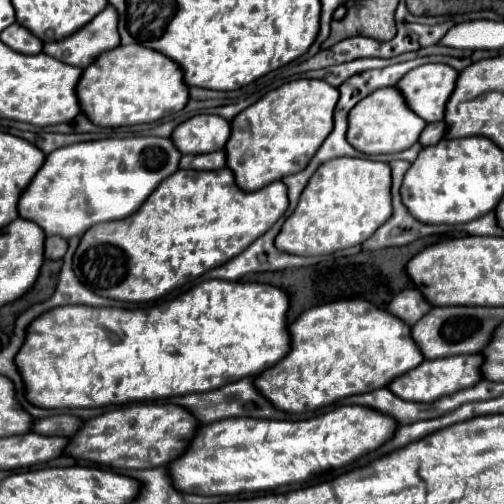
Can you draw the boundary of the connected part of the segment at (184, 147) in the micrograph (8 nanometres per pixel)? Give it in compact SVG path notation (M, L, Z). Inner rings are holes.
M198 114L182 122L174 134L172 142L182 154L206 154L222 150L230 138L230 124L222 116Z

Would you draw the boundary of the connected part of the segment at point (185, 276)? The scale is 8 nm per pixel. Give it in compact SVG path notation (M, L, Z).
M228 168L218 172L178 170L168 176L132 216L92 226L82 236L74 254L74 272L80 282L98 296L120 302L154 302L246 250L256 238L270 230L286 208L288 196L282 182L272 182L256 192L242 192L236 188Z

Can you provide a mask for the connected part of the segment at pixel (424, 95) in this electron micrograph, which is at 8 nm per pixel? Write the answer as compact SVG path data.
M424 64L410 70L398 88L408 106L426 122L444 120L446 102L456 88L458 72L448 64Z

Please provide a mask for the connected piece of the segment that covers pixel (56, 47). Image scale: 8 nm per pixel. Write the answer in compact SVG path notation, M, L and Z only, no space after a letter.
M106 6L106 10L102 10L94 20L90 20L70 38L44 44L44 52L70 66L86 68L88 62L98 58L98 54L112 50L118 44L118 12L114 6Z

